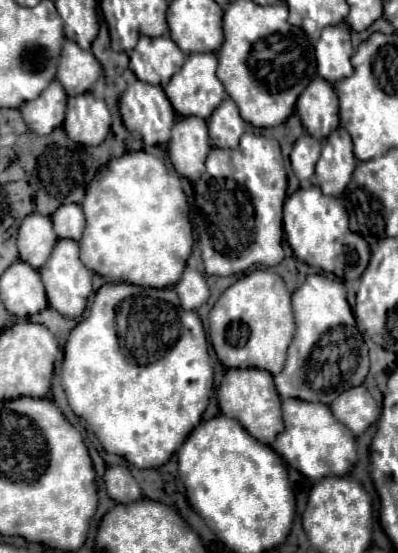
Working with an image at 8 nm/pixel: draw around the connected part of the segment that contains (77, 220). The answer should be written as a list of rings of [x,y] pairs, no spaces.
[[[80,204],[60,206],[52,214],[52,222],[54,222],[54,232],[58,238],[70,238],[78,242],[84,232],[84,214]]]

